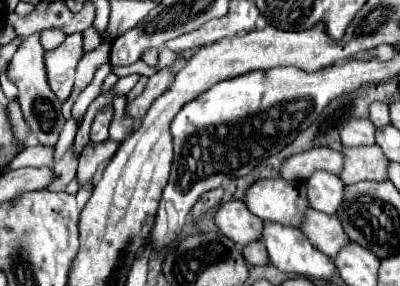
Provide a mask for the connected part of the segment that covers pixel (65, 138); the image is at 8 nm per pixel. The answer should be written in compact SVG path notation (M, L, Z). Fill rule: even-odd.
M69 119L69 121L65 123L65 127L63 127L61 135L59 135L57 149L55 149L55 161L63 157L63 153L67 151L67 147L73 143L73 137L75 137L75 133L73 133L73 119Z

